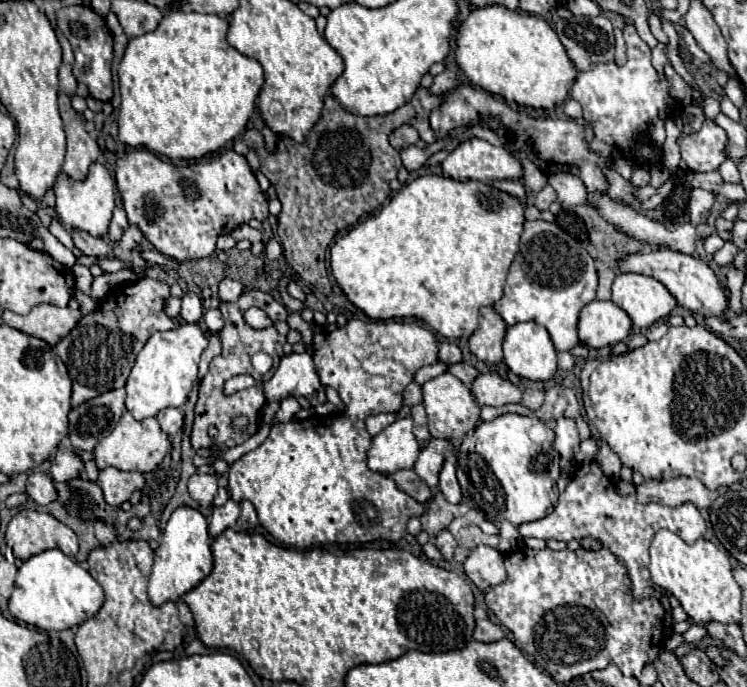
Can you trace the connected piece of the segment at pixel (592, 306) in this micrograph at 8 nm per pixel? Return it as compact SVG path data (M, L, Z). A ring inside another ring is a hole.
M592 301L580 311L578 333L588 347L608 347L624 341L630 335L632 319L612 301Z

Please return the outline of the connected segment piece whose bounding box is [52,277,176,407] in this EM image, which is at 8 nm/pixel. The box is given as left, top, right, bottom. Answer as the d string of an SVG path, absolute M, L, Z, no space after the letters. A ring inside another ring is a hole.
M142 277L132 285L126 285L118 293L110 295L94 313L80 319L80 323L62 339L52 351L66 365L72 379L72 407L82 405L110 389L124 387L134 365L138 351L146 345L148 337L156 331L170 331L176 327L164 311L164 301L170 297L168 283Z

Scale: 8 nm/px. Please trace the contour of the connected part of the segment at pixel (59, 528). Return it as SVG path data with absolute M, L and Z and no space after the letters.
M22 509L12 517L5 540L14 555L22 561L46 549L60 549L68 557L78 553L76 533L50 513L34 509Z

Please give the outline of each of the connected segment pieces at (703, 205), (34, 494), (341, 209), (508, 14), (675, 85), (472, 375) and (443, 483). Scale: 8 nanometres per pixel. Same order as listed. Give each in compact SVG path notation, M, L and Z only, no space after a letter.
M692 189L690 203L688 203L688 209L690 209L690 221L692 221L694 225L706 221L712 203L714 203L714 193L702 191L702 189Z
M40 471L32 473L28 477L28 481L26 481L26 493L38 505L48 505L48 503L52 503L58 497L58 493L54 489L52 477L48 473L40 473Z
M418 87L414 97L406 105L398 107L396 111L386 113L386 115L376 115L376 117L362 117L362 115L348 113L340 105L340 101L332 93L328 93L324 97L322 119L312 127L304 143L296 143L292 139L280 137L276 151L272 155L260 155L262 173L274 185L278 199L282 203L282 211L278 215L278 235L280 235L280 243L284 249L284 257L292 265L292 269L306 283L314 285L320 293L324 295L332 293L332 285L330 285L328 271L326 271L326 249L330 241L336 237L340 229L358 223L364 215L376 211L390 197L388 183L392 177L396 177L396 171L402 167L402 161L400 161L400 153L390 147L388 133L408 123L417 129L420 138L427 144L434 143L437 139L434 131L428 125L428 117L432 109L436 109L442 101L444 101L442 95L434 95L430 93L430 89Z
M500 5L480 7L474 9L466 21L462 21L458 39L456 39L456 63L464 71L464 75L472 81L472 85L482 87L488 93L504 97L508 103L518 103L524 107L534 109L554 109L556 105L562 105L574 85L574 79L578 75L572 59L568 57L564 45L560 43L556 31L536 15L516 13Z
M670 63L664 65L664 73L666 73L666 81L670 85L670 95L678 103L682 103L684 107L690 105L692 103L692 89L682 79L678 79L678 75L676 75L676 71L674 71L674 67Z
M456 363L456 365L452 365L448 371L450 371L454 377L458 377L462 383L466 383L466 385L472 385L474 379L478 377L476 367L472 367L470 363Z
M448 455L444 461L444 467L440 471L440 485L438 485L440 493L444 495L444 499L448 503L460 503L462 501L462 491L456 479L456 457Z

